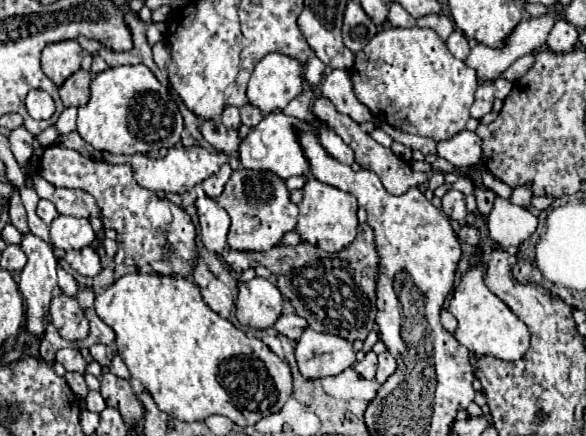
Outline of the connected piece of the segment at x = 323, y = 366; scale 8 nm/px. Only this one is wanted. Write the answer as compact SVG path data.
M306 328L296 342L294 350L300 374L306 380L318 380L336 376L342 370L354 366L356 352L352 348L352 342L334 336L316 332L312 328Z

